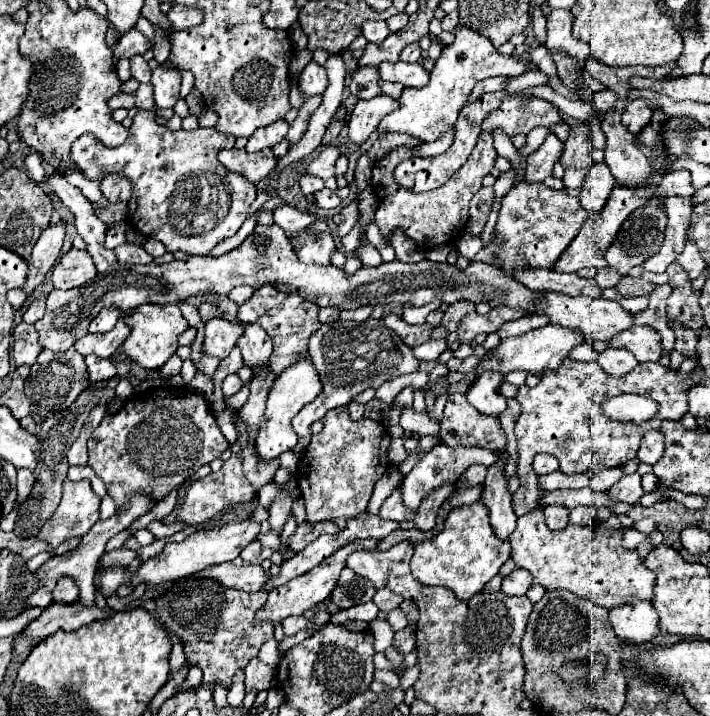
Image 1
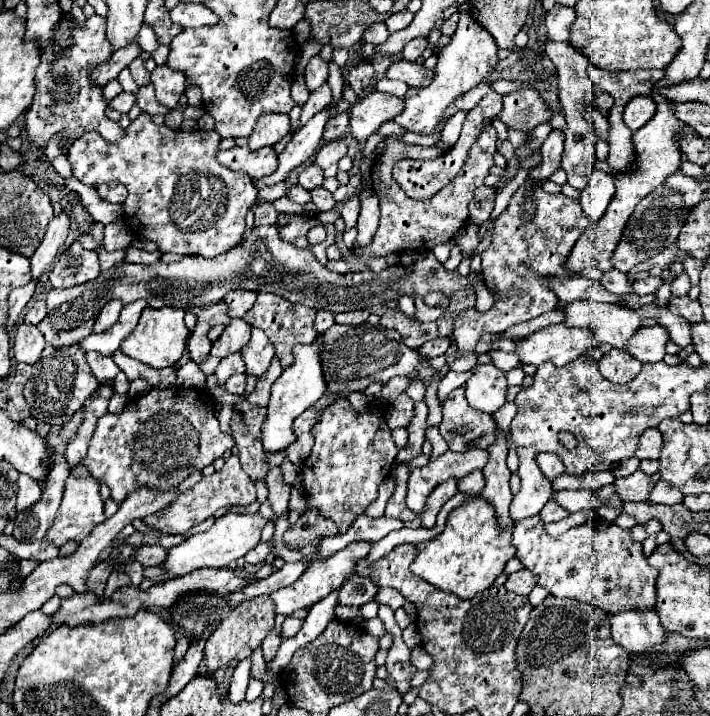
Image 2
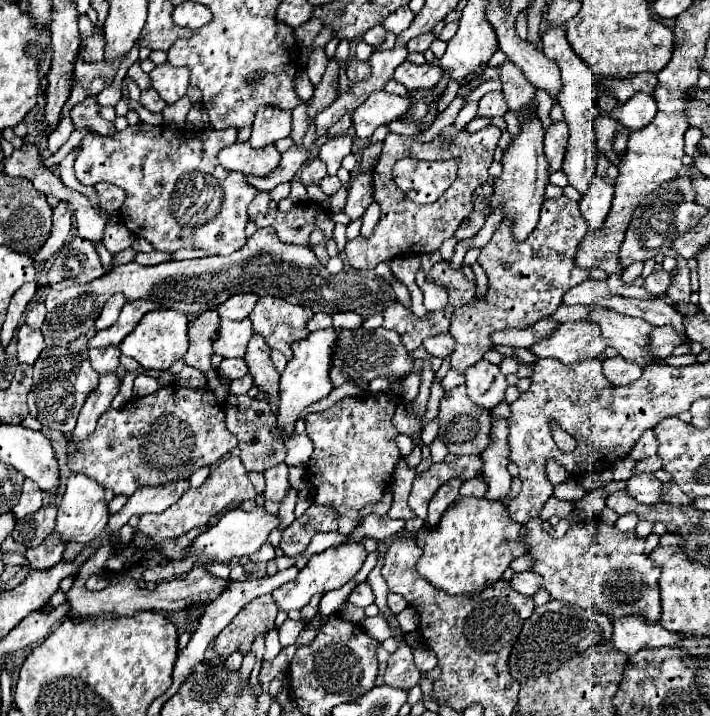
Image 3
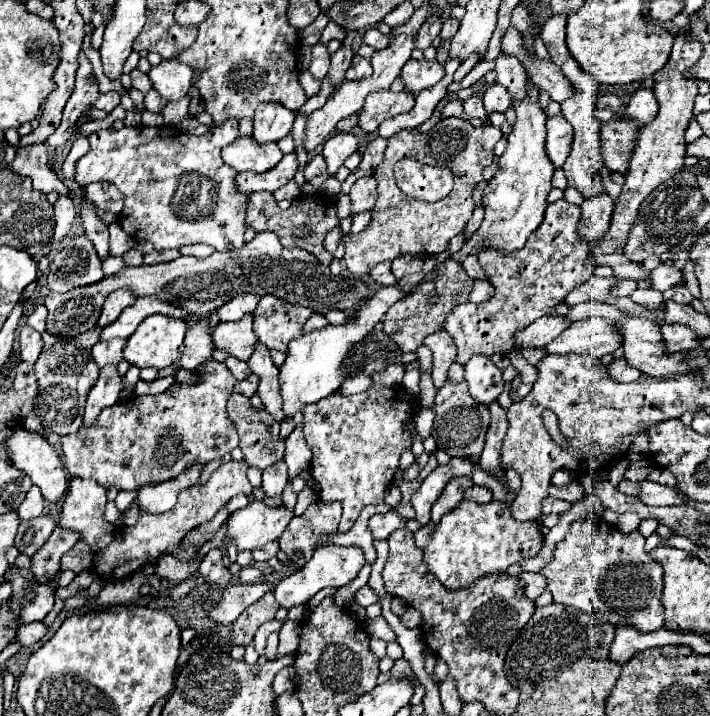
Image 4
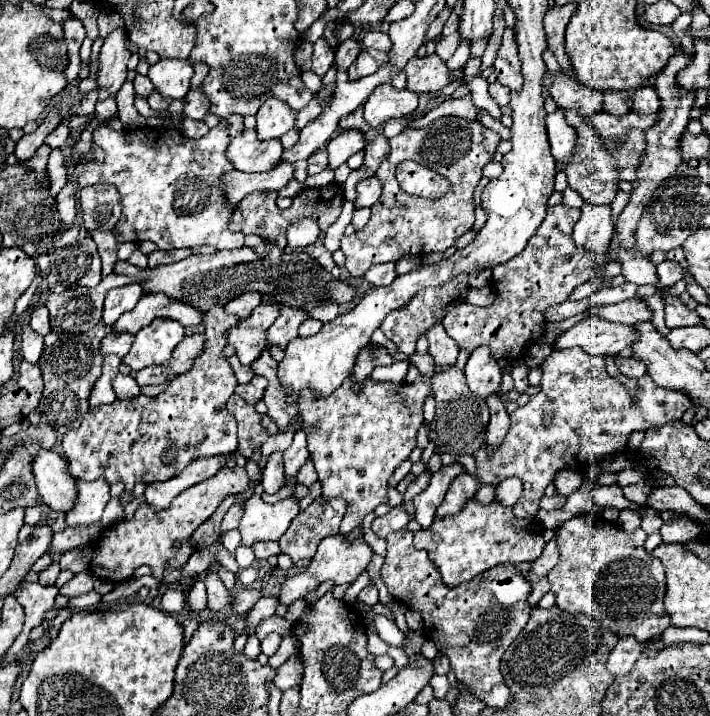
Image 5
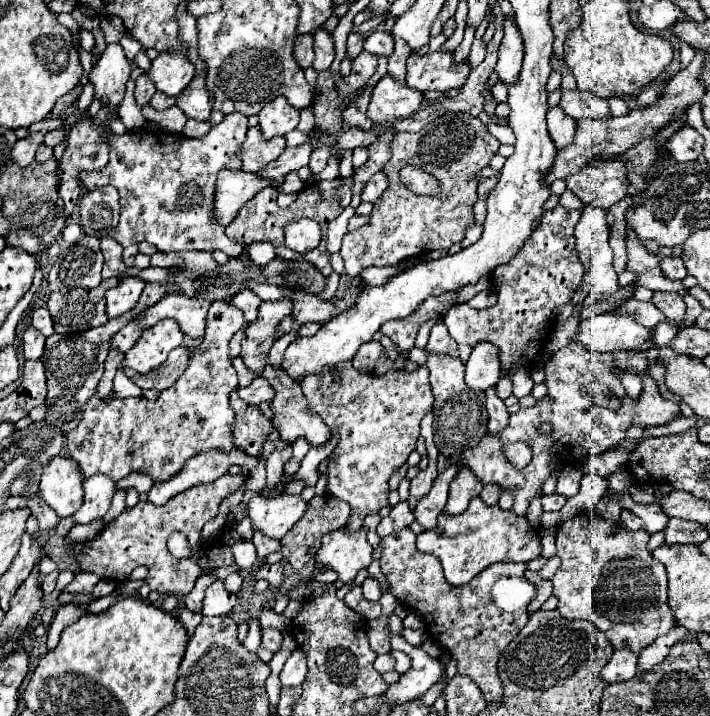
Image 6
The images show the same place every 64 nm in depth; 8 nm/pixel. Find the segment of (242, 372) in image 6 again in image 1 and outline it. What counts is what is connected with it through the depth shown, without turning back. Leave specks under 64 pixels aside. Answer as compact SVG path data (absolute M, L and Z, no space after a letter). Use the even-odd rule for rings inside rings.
M234 348L226 358L220 360L220 366L218 366L218 370L214 372L214 376L212 376L214 386L220 386L222 380L224 380L228 374L234 374L242 364L244 364L244 360L242 360L242 356L240 356L240 348Z

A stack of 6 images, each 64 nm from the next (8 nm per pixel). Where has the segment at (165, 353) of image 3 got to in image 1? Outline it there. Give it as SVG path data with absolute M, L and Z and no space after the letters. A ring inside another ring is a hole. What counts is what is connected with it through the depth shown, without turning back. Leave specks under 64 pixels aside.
M144 304L140 308L130 310L124 320L128 320L130 336L124 342L122 350L140 366L148 370L160 368L178 348L178 334L188 328L188 322L184 320L178 306L158 306L158 304Z

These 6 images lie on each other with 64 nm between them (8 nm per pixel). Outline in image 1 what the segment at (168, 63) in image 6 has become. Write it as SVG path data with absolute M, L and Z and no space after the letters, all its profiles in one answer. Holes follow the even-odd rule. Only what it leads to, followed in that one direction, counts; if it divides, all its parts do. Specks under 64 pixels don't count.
M156 68L152 70L152 86L154 86L154 100L156 100L156 108L166 110L172 108L176 104L176 100L180 98L180 74L174 70L164 70L164 68Z

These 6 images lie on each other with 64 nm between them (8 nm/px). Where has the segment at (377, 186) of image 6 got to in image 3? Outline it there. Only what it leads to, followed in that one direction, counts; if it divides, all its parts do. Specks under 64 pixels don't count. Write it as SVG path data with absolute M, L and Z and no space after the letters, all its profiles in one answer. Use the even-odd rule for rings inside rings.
M366 172L366 174L358 174L348 190L348 202L346 202L346 208L344 208L344 214L350 218L350 222L358 220L366 206L374 200L374 188L372 188L372 176Z

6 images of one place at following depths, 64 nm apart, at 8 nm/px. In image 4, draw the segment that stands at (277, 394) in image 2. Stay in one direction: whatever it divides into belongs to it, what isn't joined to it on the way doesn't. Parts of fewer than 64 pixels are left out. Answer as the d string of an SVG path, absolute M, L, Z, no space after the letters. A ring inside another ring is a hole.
M412 274L408 278L402 278L396 286L388 286L388 288L382 288L378 290L356 314L354 314L354 320L348 322L348 324L342 324L342 326L332 326L328 324L326 328L322 330L316 330L316 332L310 332L310 334L304 334L296 340L290 342L288 346L288 356L286 356L286 362L282 364L280 368L280 390L282 390L282 398L284 398L284 414L288 416L288 420L300 412L304 406L308 404L316 404L318 400L334 394L340 384L344 382L344 366L342 366L342 360L346 356L346 352L356 344L360 342L368 332L372 332L374 324L380 322L386 314L386 310L400 298L404 298L404 294L410 292L412 286L418 286L420 280L428 280L432 276L426 274Z

